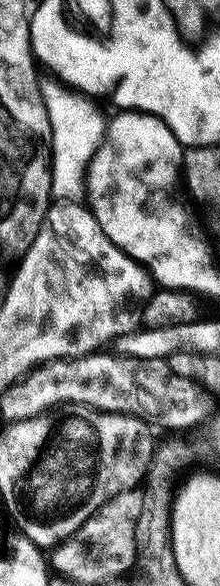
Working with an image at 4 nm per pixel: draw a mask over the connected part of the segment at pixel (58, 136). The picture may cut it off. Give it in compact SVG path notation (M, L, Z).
M55 80L42 81L41 95L43 104L47 108L47 120L51 120L53 198L59 202L80 203L87 194L86 175L89 172L91 160L105 141L106 115L101 115L101 110L97 107L100 105L94 99L76 93Z

